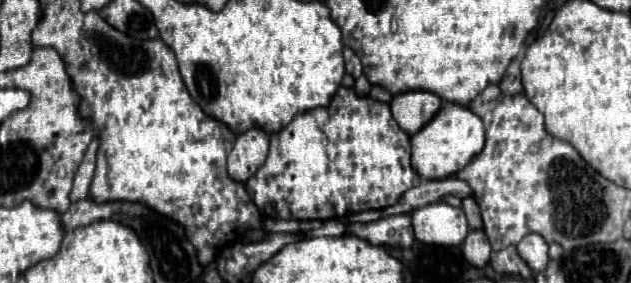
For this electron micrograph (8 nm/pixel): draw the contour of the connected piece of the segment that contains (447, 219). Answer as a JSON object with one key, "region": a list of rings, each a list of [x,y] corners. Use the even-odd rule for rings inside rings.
{"region":[[[447,202],[415,208],[411,212],[411,224],[419,242],[437,246],[459,246],[469,232],[465,212]]]}

